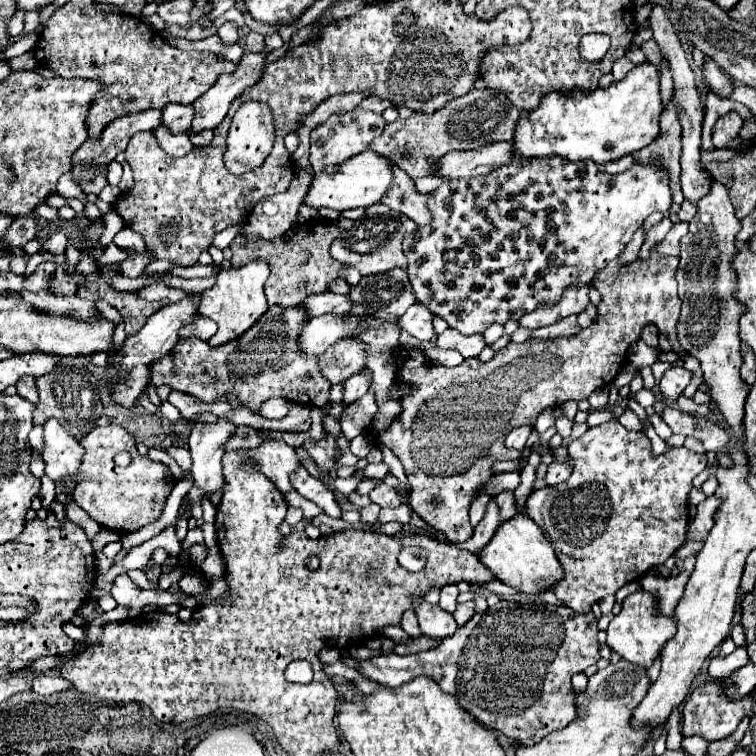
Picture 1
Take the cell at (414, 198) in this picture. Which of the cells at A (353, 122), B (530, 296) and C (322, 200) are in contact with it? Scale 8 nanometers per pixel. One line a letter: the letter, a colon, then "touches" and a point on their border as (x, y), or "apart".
A: apart
B: touches (430, 213)
C: touches (391, 185)

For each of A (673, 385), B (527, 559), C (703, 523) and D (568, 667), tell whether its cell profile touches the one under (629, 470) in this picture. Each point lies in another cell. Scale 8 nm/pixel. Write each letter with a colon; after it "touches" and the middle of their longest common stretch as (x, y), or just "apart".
A: apart
B: touches (550, 543)
C: touches (686, 531)
D: touches (576, 610)

